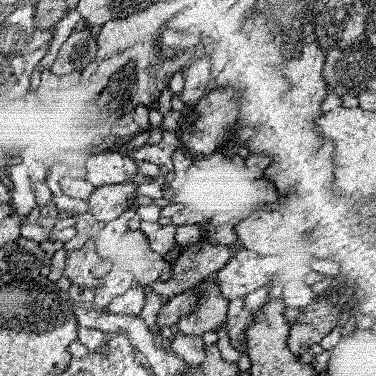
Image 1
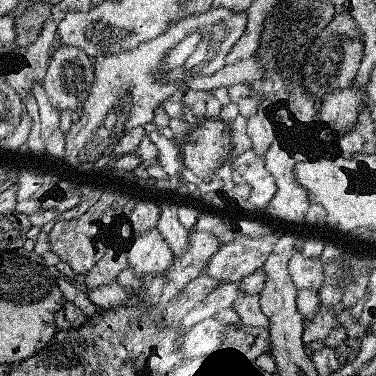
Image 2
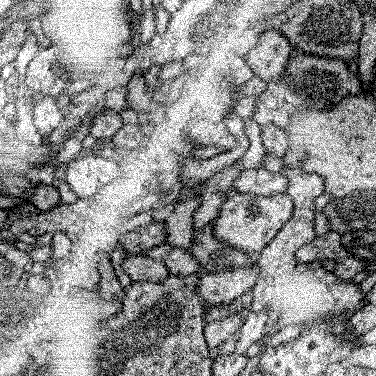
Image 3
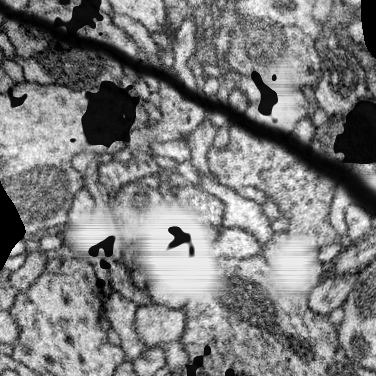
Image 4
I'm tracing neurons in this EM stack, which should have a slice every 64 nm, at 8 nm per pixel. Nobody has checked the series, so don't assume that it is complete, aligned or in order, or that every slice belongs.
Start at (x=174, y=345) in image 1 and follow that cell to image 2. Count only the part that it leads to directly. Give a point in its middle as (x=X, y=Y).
(x=203, y=336)

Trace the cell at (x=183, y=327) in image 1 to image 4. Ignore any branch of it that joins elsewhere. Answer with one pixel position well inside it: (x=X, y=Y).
(x=157, y=327)

